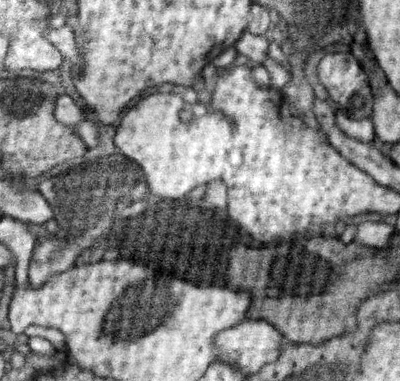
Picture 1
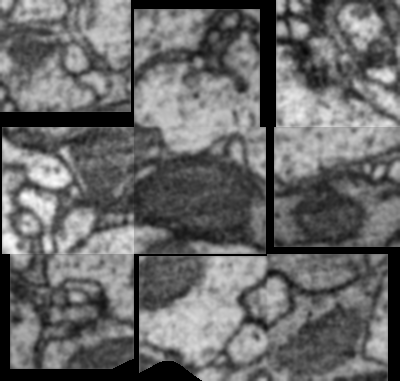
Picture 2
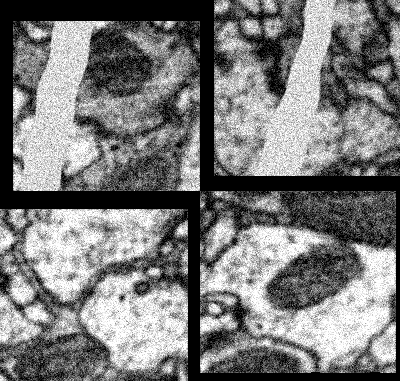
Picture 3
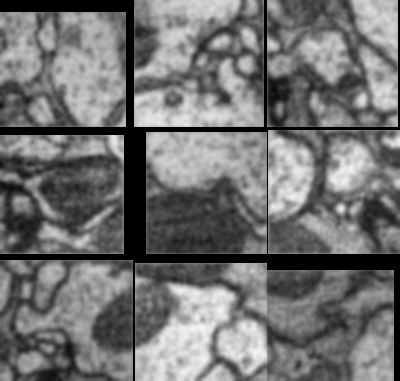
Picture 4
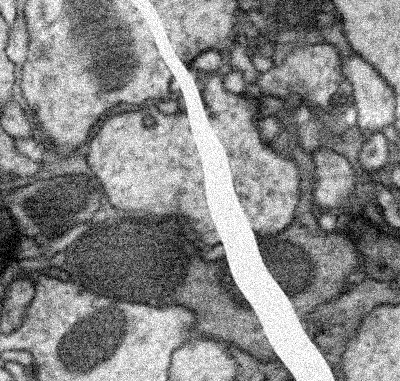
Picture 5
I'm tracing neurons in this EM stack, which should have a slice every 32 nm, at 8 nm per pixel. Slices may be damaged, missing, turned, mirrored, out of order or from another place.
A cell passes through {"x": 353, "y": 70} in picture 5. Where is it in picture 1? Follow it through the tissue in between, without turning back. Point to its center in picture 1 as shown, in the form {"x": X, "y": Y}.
{"x": 395, "y": 120}

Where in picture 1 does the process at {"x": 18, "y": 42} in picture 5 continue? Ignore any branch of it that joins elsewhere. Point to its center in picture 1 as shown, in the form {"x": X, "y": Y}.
{"x": 65, "y": 41}

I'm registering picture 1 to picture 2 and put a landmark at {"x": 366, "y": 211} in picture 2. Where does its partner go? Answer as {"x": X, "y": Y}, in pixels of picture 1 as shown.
{"x": 336, "y": 271}

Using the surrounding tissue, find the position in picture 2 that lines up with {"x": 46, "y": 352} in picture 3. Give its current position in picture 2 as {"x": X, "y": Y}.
{"x": 101, "y": 135}

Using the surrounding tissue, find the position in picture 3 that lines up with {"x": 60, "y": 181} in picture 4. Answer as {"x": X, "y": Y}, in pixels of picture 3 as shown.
{"x": 37, "y": 361}

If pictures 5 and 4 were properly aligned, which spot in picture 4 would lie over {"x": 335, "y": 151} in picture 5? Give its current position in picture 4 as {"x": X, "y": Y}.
{"x": 352, "y": 135}

